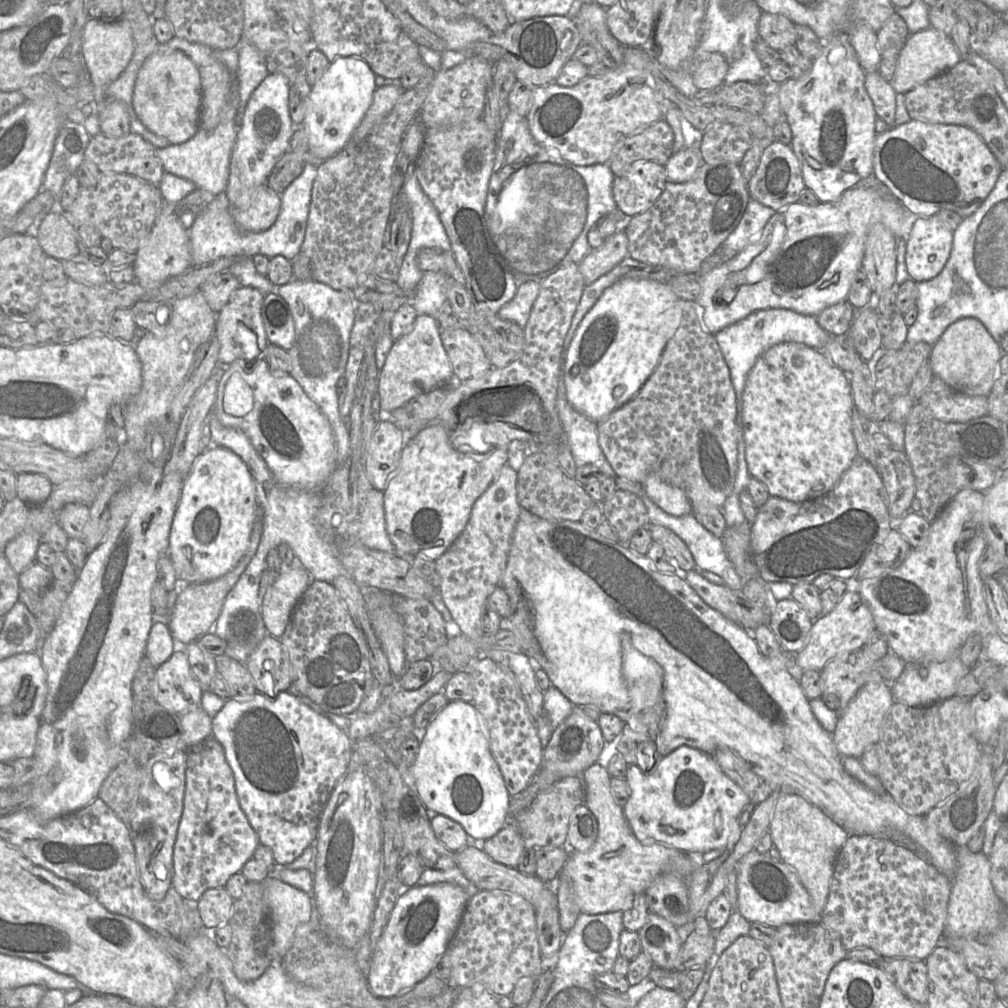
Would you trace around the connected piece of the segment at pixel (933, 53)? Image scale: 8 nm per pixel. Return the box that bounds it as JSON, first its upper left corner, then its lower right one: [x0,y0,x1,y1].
[889,27,962,94]

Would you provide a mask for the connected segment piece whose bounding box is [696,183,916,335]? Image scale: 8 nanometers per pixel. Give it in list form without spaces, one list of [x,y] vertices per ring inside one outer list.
[[[869,183],[856,186],[846,190],[837,200],[826,203],[817,203],[813,206],[805,205],[799,201],[790,204],[786,208],[776,211],[776,213],[768,220],[763,231],[758,235],[745,249],[739,252],[735,257],[729,259],[710,270],[703,276],[697,276],[701,287],[700,295],[696,301],[701,312],[701,319],[705,329],[712,335],[715,335],[723,328],[732,325],[750,314],[765,309],[788,309],[797,313],[817,316],[822,310],[828,306],[847,299],[847,293],[852,280],[858,271],[862,270],[862,259],[864,255],[865,241],[869,229],[876,223],[885,225],[896,237],[896,239],[907,239],[916,216],[909,212],[903,204],[896,198],[891,196],[882,187],[879,189],[872,187]]]

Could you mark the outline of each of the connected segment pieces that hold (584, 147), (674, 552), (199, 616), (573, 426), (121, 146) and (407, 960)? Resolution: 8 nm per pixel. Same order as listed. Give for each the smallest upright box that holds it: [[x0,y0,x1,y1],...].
[[526,47,676,166],[647,524,696,573],[168,516,263,644],[557,369,649,515],[85,132,164,187],[366,882,471,997]]

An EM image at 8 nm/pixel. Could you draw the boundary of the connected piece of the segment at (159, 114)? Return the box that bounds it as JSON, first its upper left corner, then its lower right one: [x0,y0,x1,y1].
[133,51,202,144]

